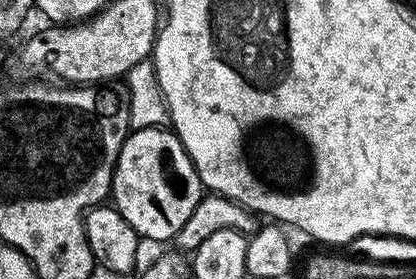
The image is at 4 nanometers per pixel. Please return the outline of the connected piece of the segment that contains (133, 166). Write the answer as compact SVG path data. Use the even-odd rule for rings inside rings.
M165 127L130 132L113 172L111 201L138 237L146 242L172 242L202 196L199 175L176 133Z

